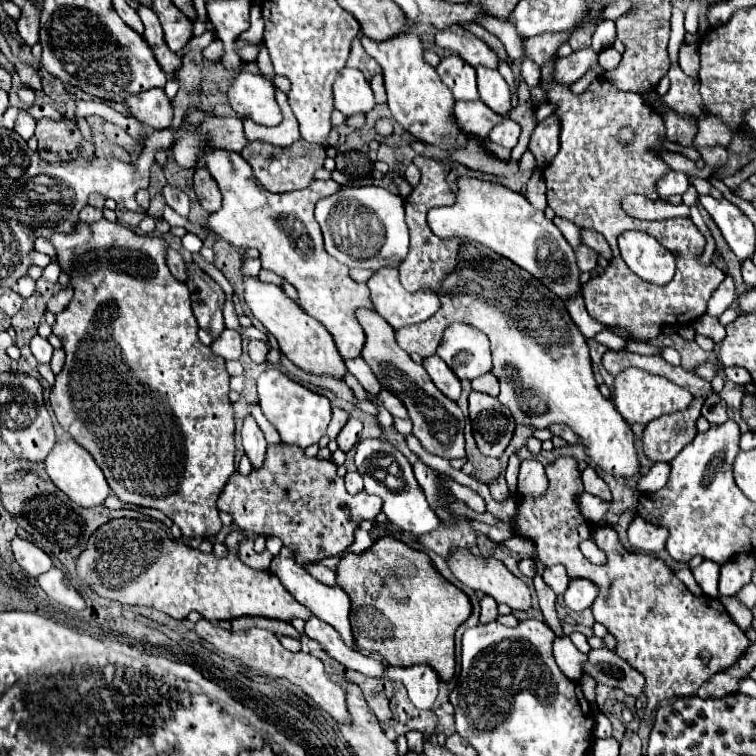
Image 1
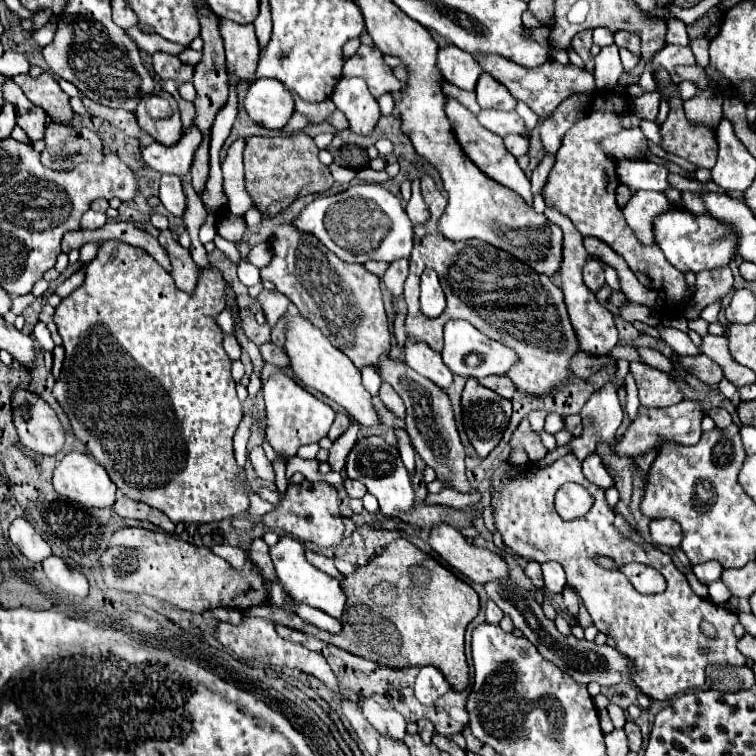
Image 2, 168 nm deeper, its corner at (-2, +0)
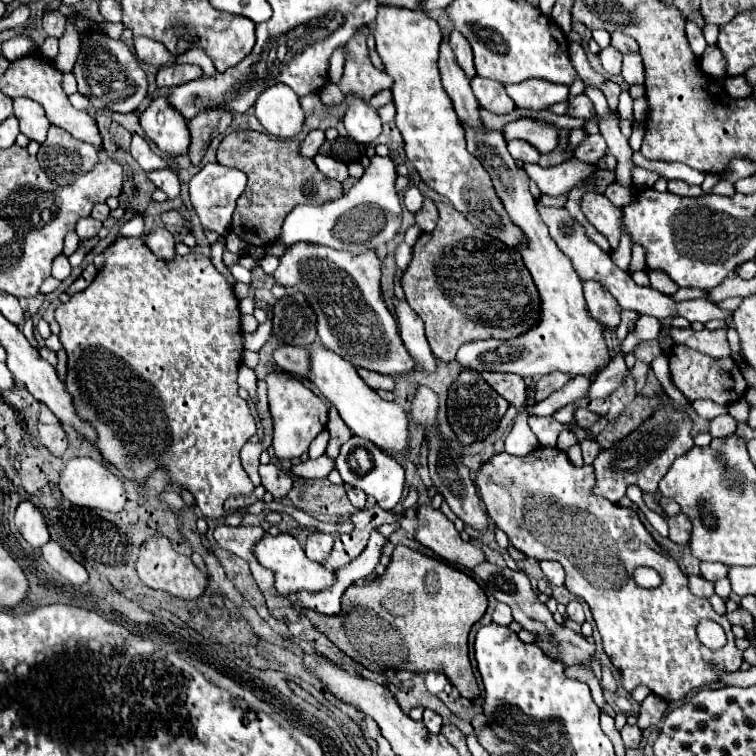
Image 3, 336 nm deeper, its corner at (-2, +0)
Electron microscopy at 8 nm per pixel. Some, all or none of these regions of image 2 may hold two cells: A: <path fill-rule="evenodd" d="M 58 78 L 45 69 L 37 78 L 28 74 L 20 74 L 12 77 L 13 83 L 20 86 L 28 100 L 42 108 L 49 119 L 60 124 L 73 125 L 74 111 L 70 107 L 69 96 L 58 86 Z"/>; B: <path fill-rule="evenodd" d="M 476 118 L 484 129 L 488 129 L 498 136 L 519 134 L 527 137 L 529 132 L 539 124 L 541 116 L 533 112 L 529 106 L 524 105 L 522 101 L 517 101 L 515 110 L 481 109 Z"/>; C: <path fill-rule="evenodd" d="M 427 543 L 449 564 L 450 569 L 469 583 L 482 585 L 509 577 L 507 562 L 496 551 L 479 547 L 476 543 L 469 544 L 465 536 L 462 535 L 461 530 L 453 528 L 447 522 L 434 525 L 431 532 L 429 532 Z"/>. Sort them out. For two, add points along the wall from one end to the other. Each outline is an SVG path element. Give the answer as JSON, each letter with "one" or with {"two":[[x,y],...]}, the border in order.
{"A":"one","B":{"two":[[515,110],[523,119],[528,133]]},"C":"one"}

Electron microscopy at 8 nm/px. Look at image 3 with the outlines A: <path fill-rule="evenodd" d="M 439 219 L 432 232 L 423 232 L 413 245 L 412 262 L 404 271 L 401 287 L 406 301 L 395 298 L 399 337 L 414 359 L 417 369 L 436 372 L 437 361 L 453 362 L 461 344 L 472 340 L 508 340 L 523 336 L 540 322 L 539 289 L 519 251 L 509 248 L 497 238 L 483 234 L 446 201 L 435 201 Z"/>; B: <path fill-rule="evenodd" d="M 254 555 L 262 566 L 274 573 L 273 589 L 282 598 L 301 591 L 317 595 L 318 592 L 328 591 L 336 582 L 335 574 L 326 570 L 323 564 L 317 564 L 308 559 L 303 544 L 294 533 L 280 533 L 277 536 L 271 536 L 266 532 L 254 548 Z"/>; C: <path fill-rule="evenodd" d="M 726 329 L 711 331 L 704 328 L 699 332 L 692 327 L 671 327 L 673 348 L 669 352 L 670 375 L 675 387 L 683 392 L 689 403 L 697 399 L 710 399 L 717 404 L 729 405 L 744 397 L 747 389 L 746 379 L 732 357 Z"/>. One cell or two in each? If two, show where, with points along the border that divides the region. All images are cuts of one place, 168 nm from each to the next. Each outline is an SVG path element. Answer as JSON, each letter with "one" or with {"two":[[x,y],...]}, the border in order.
{"A":{"two":[[406,300],[409,307],[423,323],[429,348],[437,360]]},"B":"one","C":{"two":[[673,345],[681,343],[713,357],[731,357]]}}

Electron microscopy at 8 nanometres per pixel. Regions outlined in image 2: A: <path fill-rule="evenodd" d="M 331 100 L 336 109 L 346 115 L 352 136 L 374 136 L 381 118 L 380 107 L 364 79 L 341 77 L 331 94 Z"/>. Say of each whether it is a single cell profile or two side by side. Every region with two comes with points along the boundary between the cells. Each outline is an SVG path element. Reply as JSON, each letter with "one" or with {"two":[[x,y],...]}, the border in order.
{"A":"one"}

